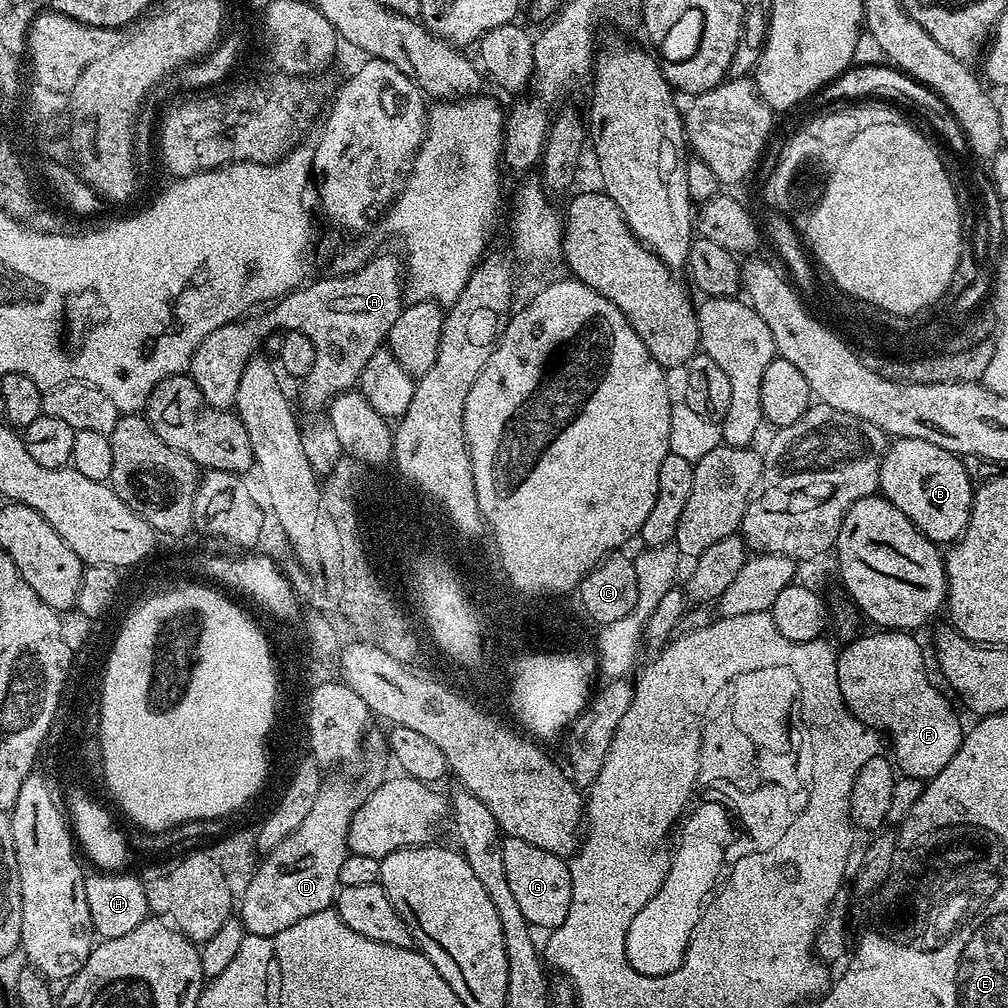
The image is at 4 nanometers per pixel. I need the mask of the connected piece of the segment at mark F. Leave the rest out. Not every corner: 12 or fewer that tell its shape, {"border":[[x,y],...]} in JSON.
{"border":[[908,630],[839,649],[838,686],[925,782],[965,729]]}

